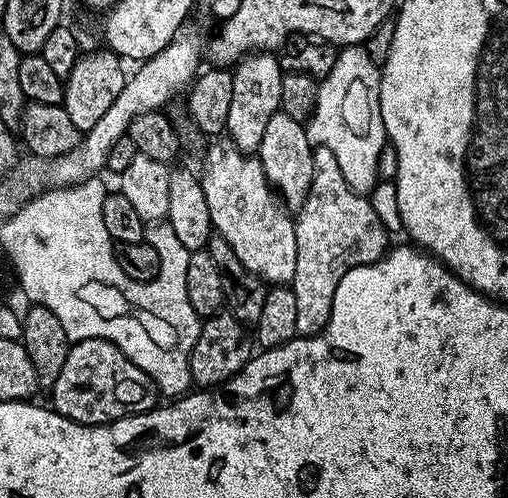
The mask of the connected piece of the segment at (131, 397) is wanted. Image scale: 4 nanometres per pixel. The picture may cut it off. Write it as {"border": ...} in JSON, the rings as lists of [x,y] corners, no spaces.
{"border":[[[87,338],[69,345],[66,364],[62,364],[62,372],[58,372],[58,380],[54,380],[50,394],[51,409],[87,426],[141,414],[153,409],[158,402],[156,383],[150,375],[104,338]]]}

